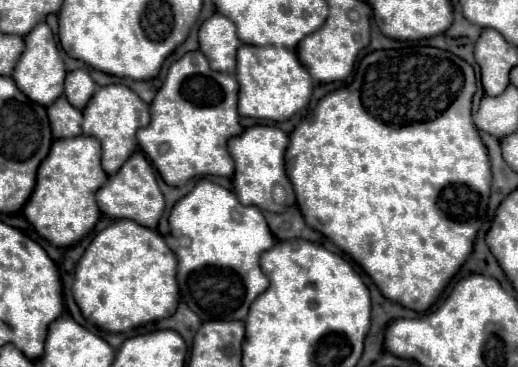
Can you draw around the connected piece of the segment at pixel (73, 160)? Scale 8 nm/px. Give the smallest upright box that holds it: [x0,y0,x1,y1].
[24,136,106,248]

